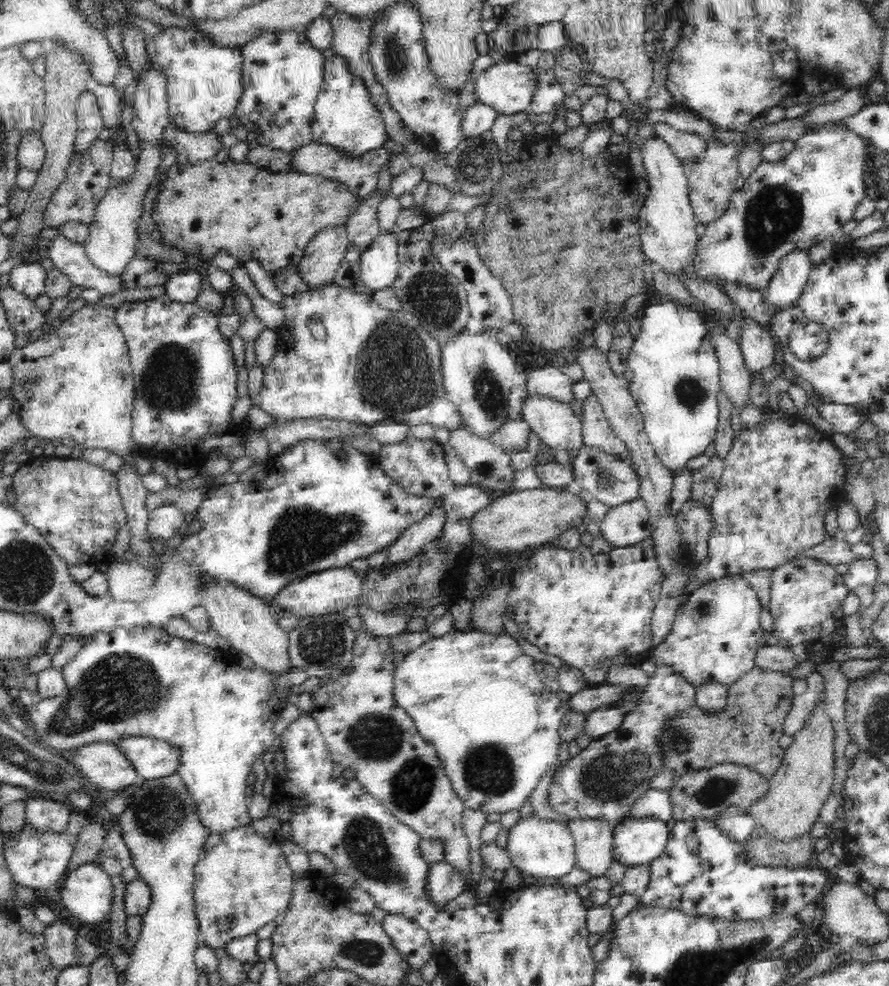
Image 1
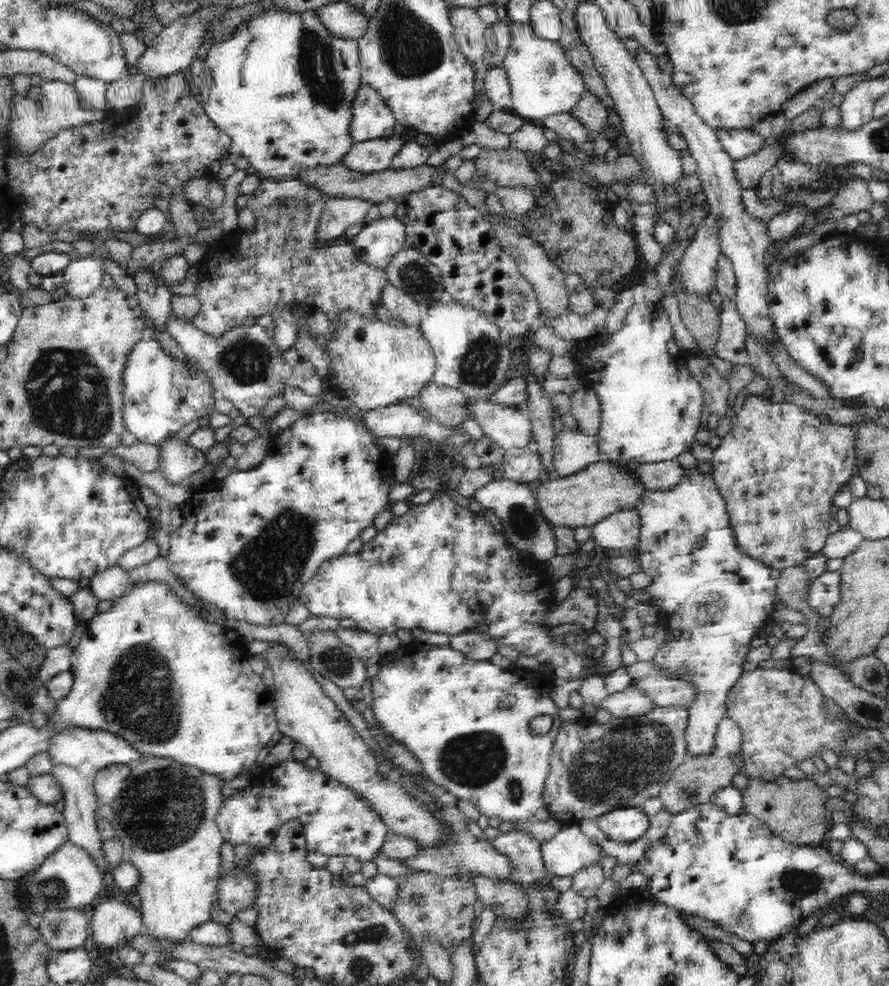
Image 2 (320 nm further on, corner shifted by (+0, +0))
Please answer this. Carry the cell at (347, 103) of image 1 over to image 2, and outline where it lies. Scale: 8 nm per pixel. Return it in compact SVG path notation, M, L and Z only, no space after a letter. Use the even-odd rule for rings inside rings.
M361 83L353 95L349 136L355 143L395 136L396 117L370 85Z

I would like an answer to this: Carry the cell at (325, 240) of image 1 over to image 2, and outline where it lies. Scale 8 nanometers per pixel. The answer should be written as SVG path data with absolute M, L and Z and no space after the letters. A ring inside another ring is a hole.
M329 197L317 223L313 242L319 249L332 246L350 226L363 224L374 203L361 198Z

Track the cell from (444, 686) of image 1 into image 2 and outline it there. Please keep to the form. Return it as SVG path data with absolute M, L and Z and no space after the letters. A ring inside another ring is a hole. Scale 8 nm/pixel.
M413 641L402 644L390 656L382 656L382 666L371 684L371 714L392 738L411 748L436 785L456 799L470 802L488 819L498 818L501 822L516 824L533 820L538 810L545 807L543 792L551 770L551 751L563 721L550 697L555 683L548 678L548 673L503 668L488 659L466 658L449 644L436 646ZM542 714L552 716L554 724L546 736L534 736L530 722Z

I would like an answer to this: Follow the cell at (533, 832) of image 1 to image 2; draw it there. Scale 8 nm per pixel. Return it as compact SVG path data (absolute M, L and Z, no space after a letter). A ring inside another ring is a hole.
M577 823L562 824L560 832L540 846L547 872L556 876L572 876L579 870L602 862L602 847L592 843L579 830Z

